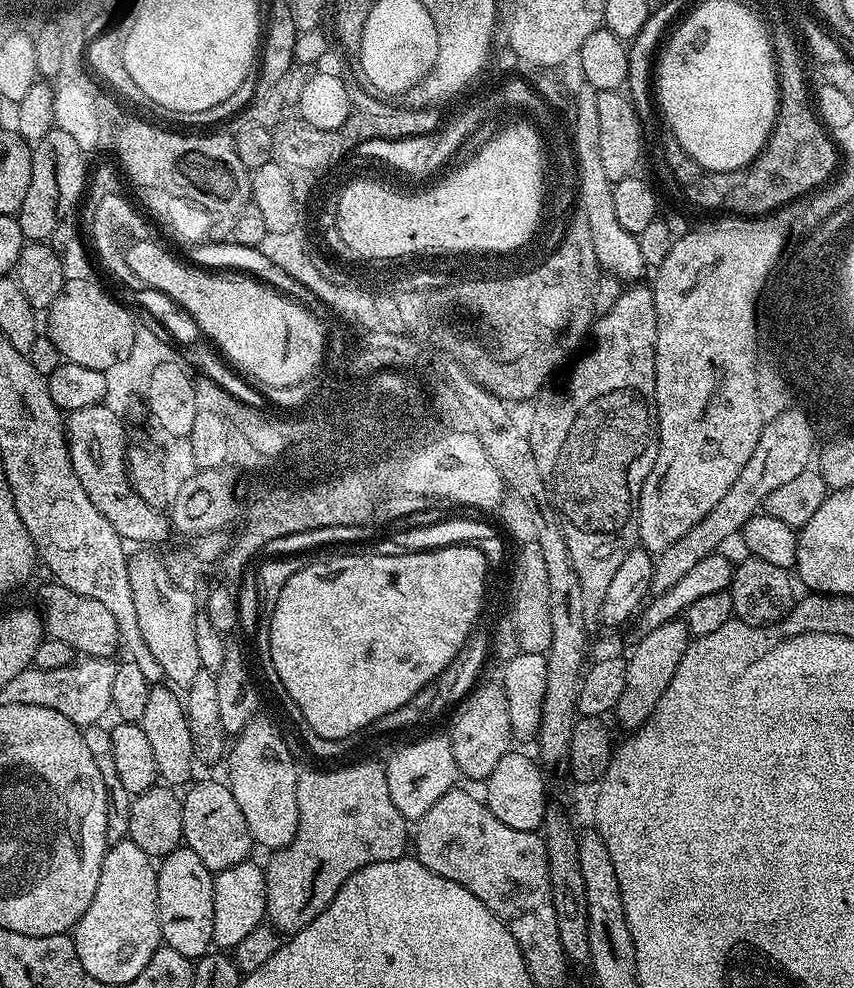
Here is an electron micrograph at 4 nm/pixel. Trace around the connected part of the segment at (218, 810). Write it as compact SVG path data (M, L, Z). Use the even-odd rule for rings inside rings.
M198 780L182 796L183 843L194 850L194 854L198 854L198 858L202 858L206 867L215 874L249 859L253 855L254 841L246 826L246 817L238 807L238 802L234 802L234 794L228 789L227 783Z

